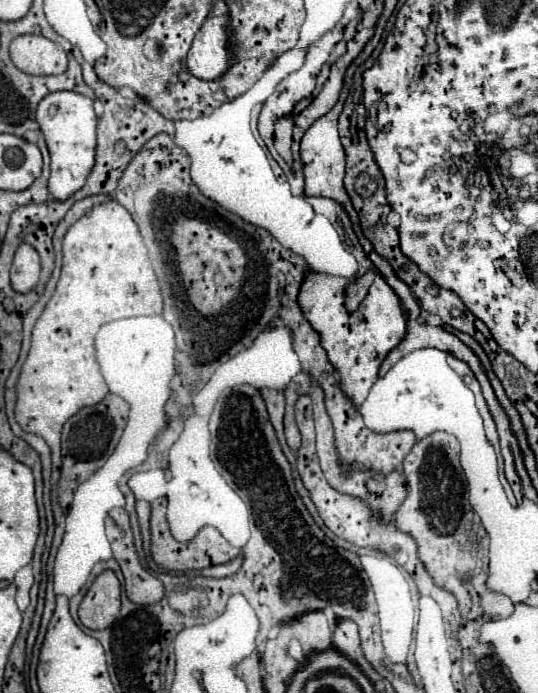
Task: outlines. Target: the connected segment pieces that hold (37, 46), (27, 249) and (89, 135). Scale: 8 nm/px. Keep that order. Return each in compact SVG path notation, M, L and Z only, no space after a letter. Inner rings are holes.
M20 35L10 43L14 65L30 75L58 75L68 69L66 51L44 35Z
M28 243L18 245L10 269L10 281L14 291L28 293L30 289L34 289L34 285L38 285L38 275L40 275L38 251Z
M56 91L46 95L36 109L36 121L46 139L50 151L50 181L48 189L54 199L64 201L72 193L76 193L94 167L94 149L96 149L96 113L92 107L92 99L74 93L74 91Z

